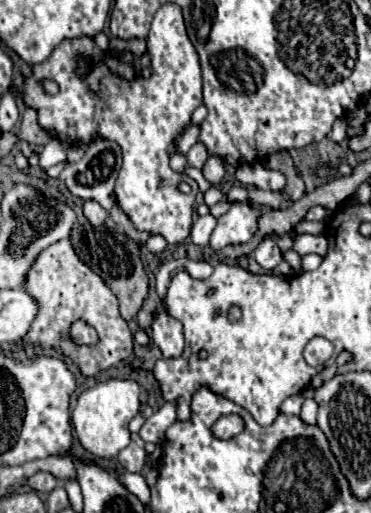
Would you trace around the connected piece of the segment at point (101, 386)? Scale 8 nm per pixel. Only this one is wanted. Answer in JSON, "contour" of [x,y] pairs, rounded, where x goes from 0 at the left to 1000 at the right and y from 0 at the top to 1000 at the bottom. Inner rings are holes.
{"contour":[[[291,739],[232,758],[194,801],[194,828],[216,867],[253,891],[302,895],[350,864],[345,825],[377,801],[377,750],[361,739]]]}

